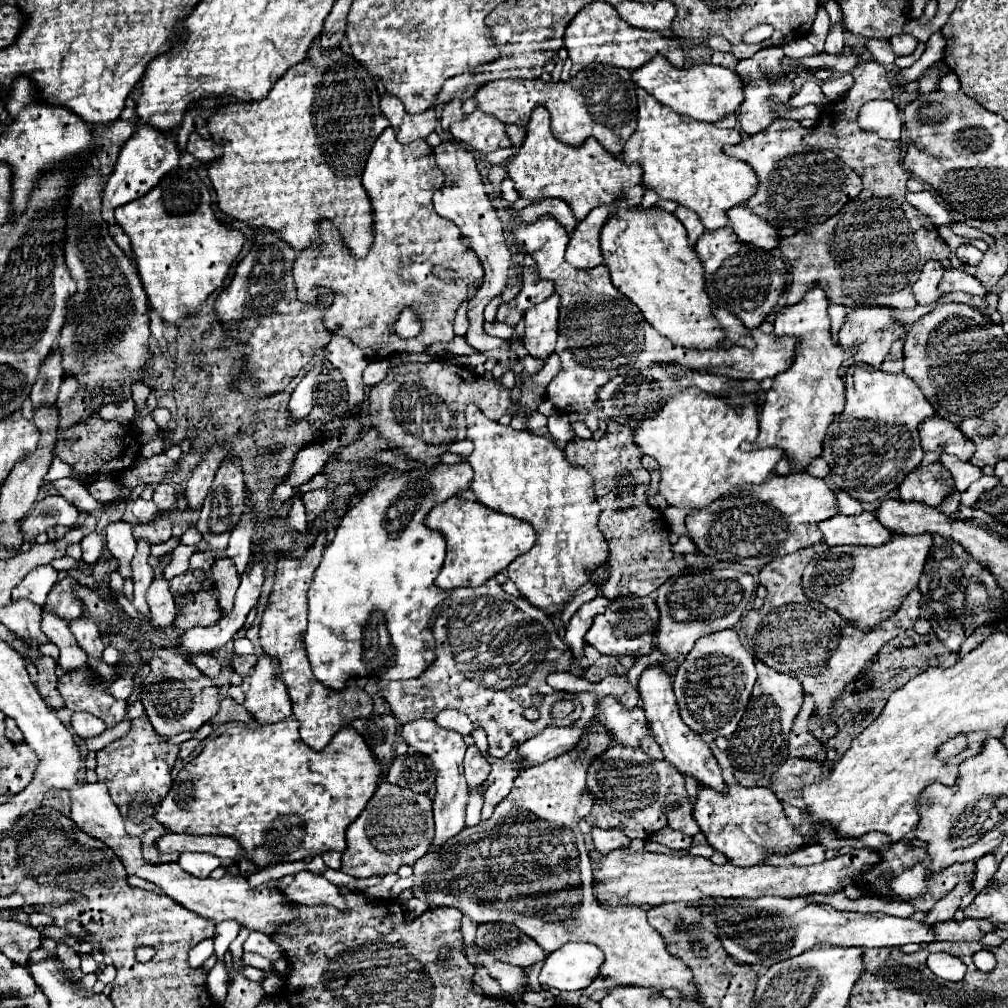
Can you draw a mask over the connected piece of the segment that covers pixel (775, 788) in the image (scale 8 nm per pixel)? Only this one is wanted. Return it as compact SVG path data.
M789 757L783 761L783 767L779 767L773 775L757 775L757 773L745 773L741 769L735 769L735 779L743 787L761 785L771 789L781 801L787 801L799 809L805 811L805 803L801 799L801 787L805 783L817 781L823 775L827 775L829 769L813 759L801 759L801 757Z

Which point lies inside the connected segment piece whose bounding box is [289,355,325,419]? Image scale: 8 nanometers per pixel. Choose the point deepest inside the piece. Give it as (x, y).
(302, 399)

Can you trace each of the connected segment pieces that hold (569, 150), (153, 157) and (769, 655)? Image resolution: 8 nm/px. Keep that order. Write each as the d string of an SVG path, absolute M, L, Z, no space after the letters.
M543 105L533 109L527 123L525 141L519 151L509 157L507 175L513 179L521 197L565 199L571 205L575 219L585 219L591 209L599 205L611 205L617 197L629 197L631 207L639 205L645 193L645 185L641 181L643 169L639 163L627 165L619 155L605 151L605 147L593 137L577 147L561 143L551 133L551 117Z
M137 123L135 133L131 135L131 139L125 143L125 147L119 153L119 159L115 163L115 169L105 185L103 191L103 219L109 225L109 233L113 235L115 243L129 255L129 237L121 231L121 227L115 223L113 211L119 205L125 205L141 195L145 195L149 189L153 189L153 185L157 185L157 179L161 179L161 175L165 175L167 171L171 171L173 167L179 165L181 153L175 141L175 135L165 135L163 131L149 127L149 123Z
M805 547L785 557L777 557L769 565L765 565L759 573L759 581L767 589L765 605L757 611L751 609L741 619L741 627L747 635L747 645L757 659L799 679L799 683L803 685L803 693L807 697L813 697L815 701L811 719L819 719L823 723L823 733L827 735L827 739L831 739L837 733L837 725L831 721L835 699L887 641L915 625L921 613L921 591L913 589L895 615L891 615L877 627L863 631L851 621L841 619L837 611L827 609L825 605L815 603L805 595L801 587L801 573L813 557L815 549Z

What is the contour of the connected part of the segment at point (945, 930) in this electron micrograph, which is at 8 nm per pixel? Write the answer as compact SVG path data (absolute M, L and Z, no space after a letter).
M959 913L951 921L933 925L933 935L937 941L979 941L983 931L979 929L975 919Z

